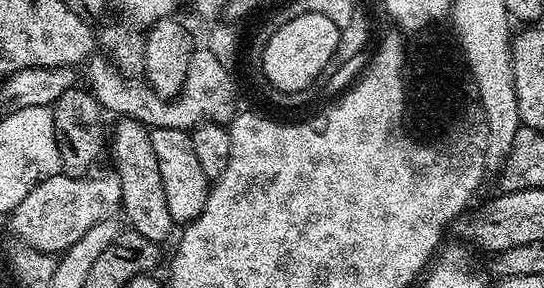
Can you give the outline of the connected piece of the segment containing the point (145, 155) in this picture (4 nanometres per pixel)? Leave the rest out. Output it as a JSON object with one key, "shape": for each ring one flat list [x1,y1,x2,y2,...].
{"shape":[[122,119,114,129,108,141,108,153,114,156,113,168,122,180,121,212,125,220,130,220,129,228,135,233,144,235,144,239,152,239,165,243,170,232,176,229,176,222,168,211,168,202,164,195,164,182,160,180,160,163,156,163,156,151,152,151,150,129,138,121]]}

